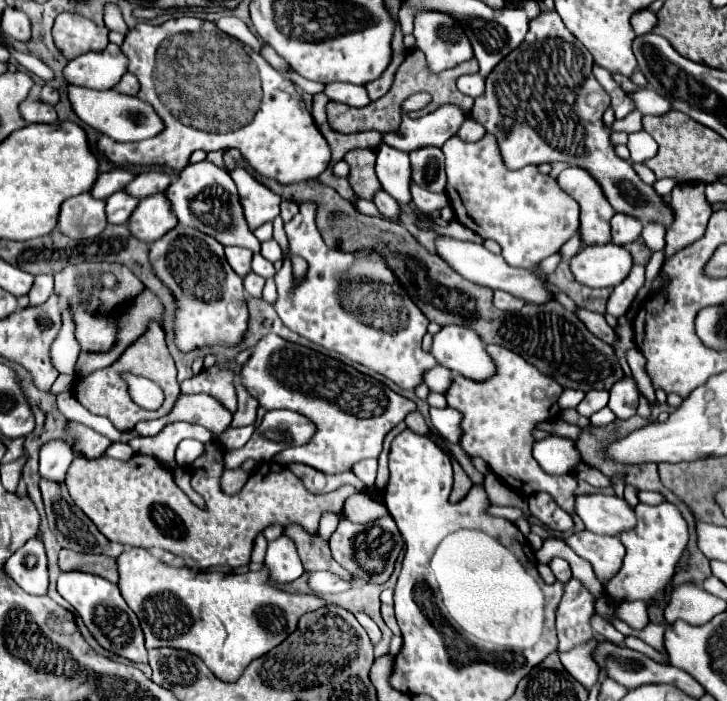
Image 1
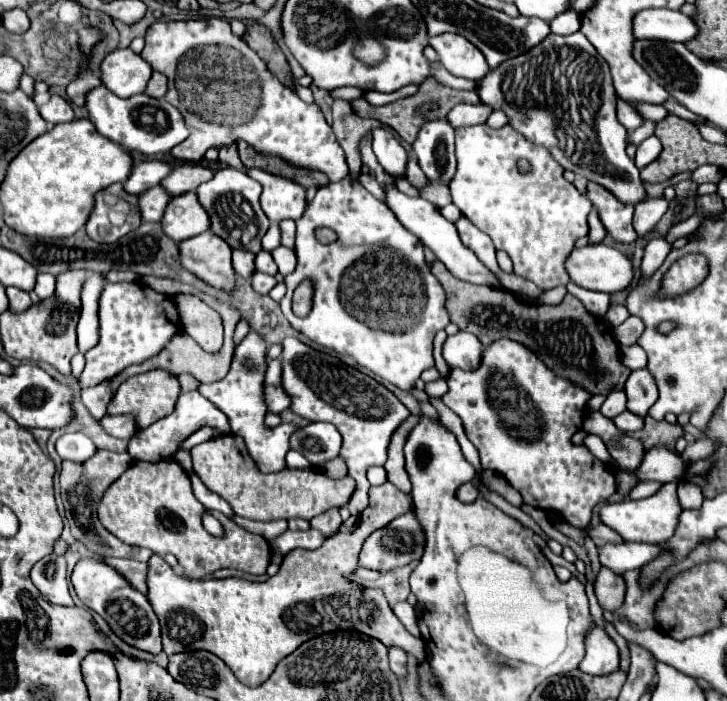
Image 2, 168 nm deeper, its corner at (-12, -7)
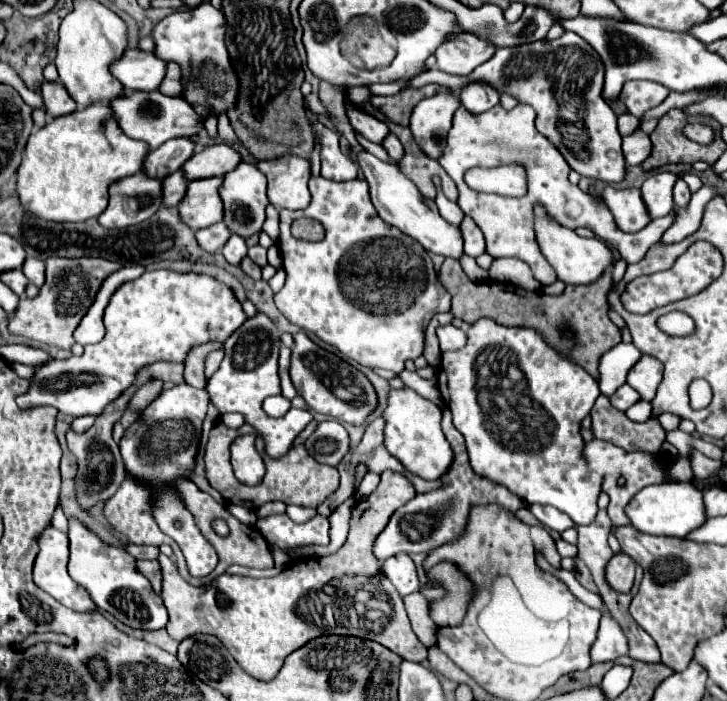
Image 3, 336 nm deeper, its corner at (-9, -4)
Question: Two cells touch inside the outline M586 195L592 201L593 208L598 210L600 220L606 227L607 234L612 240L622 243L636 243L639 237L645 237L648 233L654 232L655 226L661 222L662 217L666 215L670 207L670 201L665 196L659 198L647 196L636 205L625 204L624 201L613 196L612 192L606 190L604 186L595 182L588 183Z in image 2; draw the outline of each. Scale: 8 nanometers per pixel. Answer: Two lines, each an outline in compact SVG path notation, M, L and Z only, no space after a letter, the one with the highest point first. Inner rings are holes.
M595 182L588 183L586 195L592 201L593 208L598 210L600 220L612 240L636 243L639 236L633 227L635 205L618 200L612 192Z
M650 196L635 205L633 227L639 237L645 237L654 232L655 226L661 222L662 217L669 210L670 201L665 196L653 198Z

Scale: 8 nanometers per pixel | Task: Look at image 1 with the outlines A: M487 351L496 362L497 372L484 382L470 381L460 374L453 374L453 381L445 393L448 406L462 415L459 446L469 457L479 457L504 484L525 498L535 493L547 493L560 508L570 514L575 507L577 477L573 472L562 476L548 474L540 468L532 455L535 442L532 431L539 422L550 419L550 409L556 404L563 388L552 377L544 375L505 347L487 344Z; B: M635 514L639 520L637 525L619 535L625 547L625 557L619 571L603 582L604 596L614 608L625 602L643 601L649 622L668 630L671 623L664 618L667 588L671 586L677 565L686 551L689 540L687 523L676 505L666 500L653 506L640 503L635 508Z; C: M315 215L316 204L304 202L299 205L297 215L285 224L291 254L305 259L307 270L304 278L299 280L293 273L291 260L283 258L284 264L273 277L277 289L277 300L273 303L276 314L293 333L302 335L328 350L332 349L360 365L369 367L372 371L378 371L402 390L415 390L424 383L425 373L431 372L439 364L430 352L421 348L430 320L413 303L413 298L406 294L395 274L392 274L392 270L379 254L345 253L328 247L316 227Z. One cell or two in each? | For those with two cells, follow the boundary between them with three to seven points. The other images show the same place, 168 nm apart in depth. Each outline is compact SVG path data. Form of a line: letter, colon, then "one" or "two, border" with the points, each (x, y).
A: one
B: one
C: one

